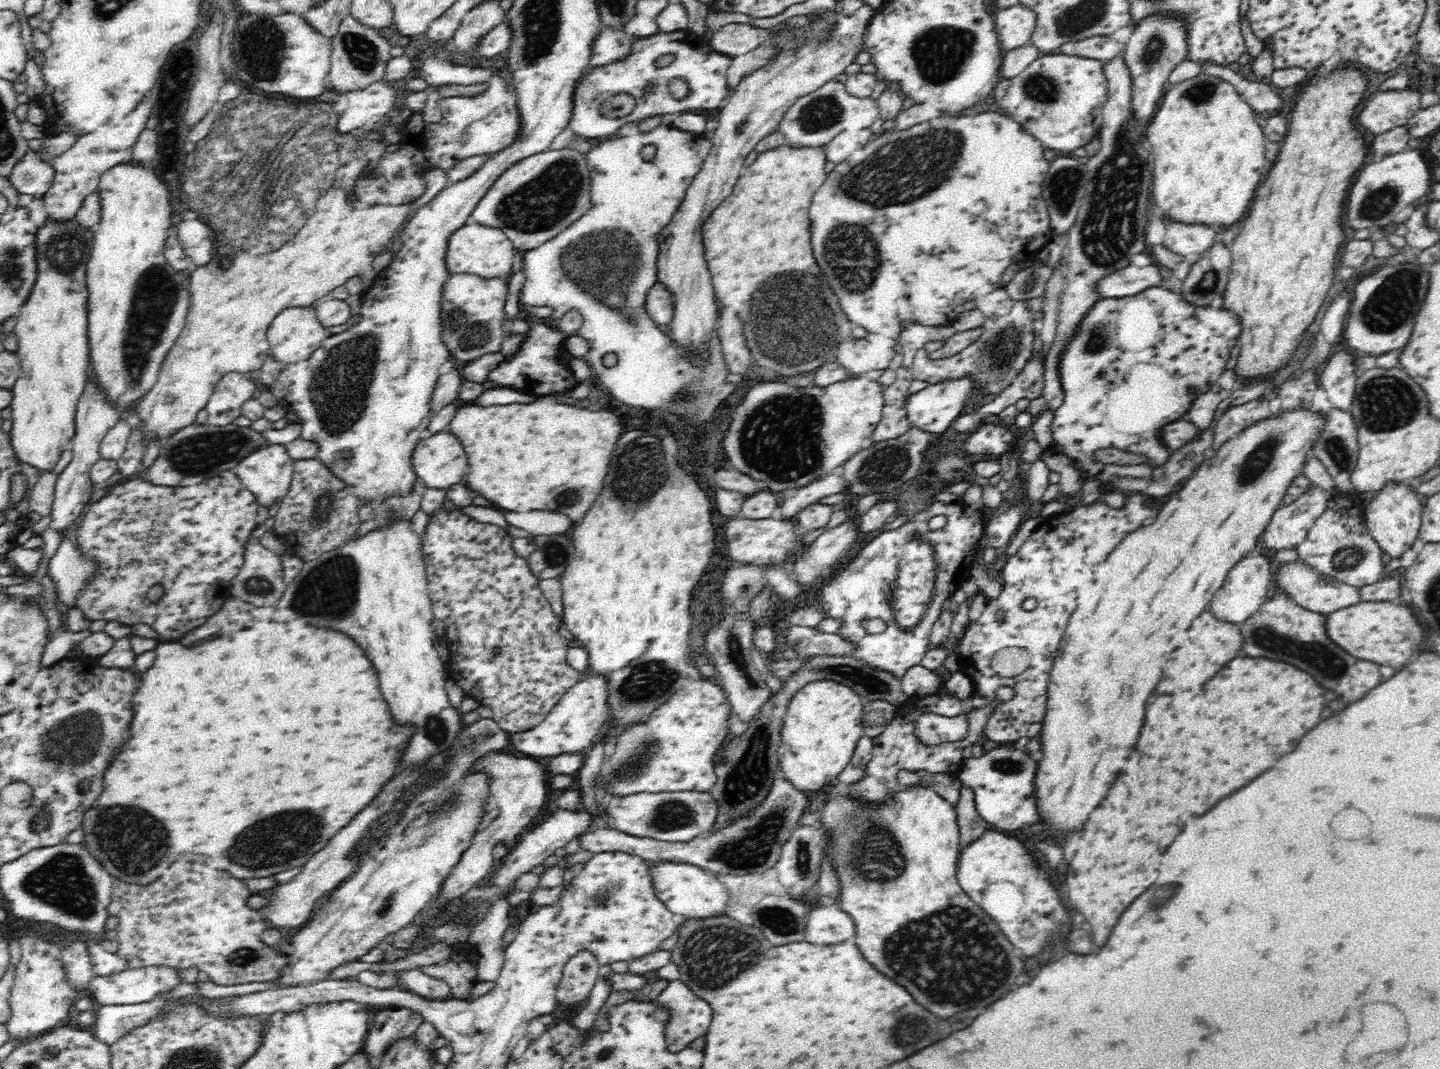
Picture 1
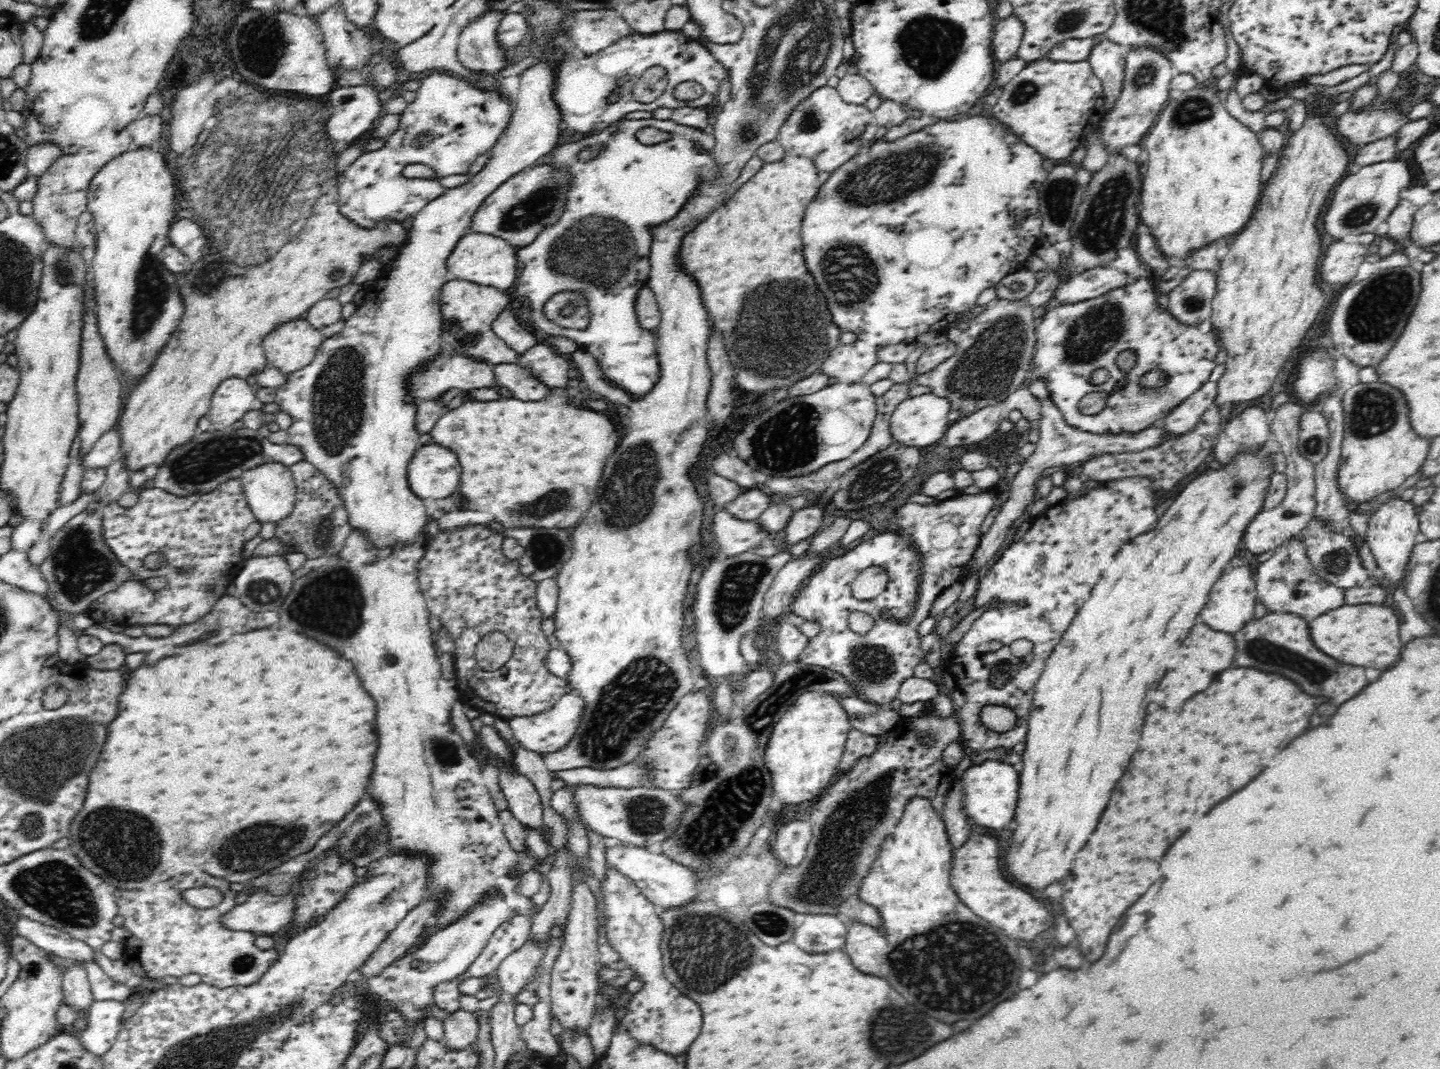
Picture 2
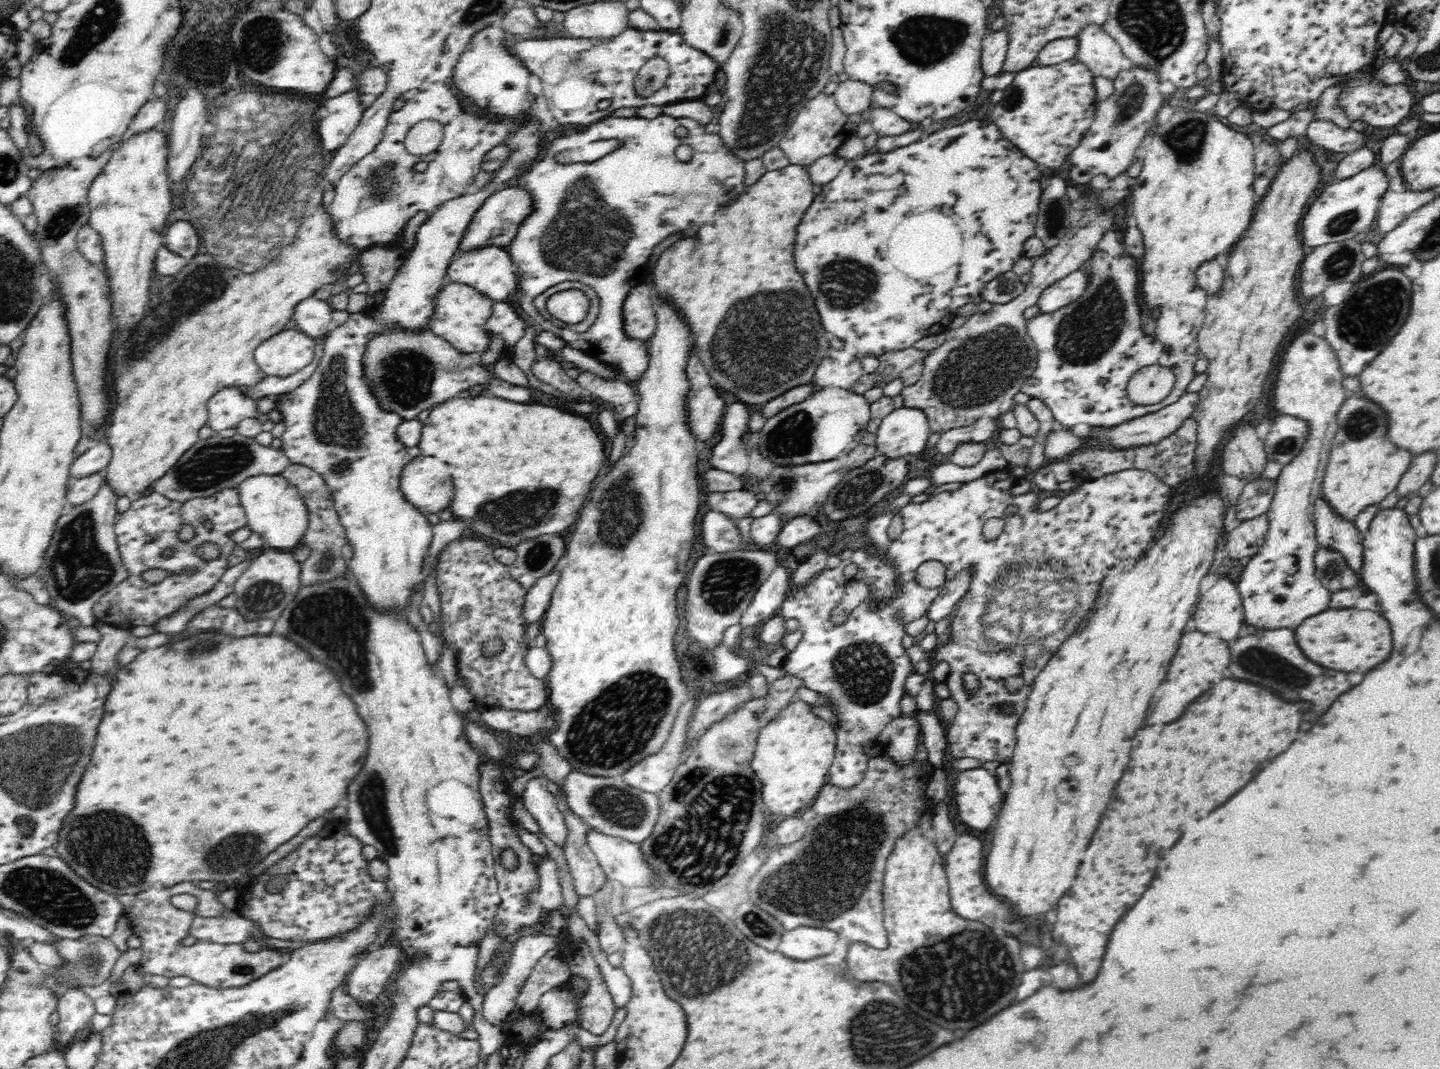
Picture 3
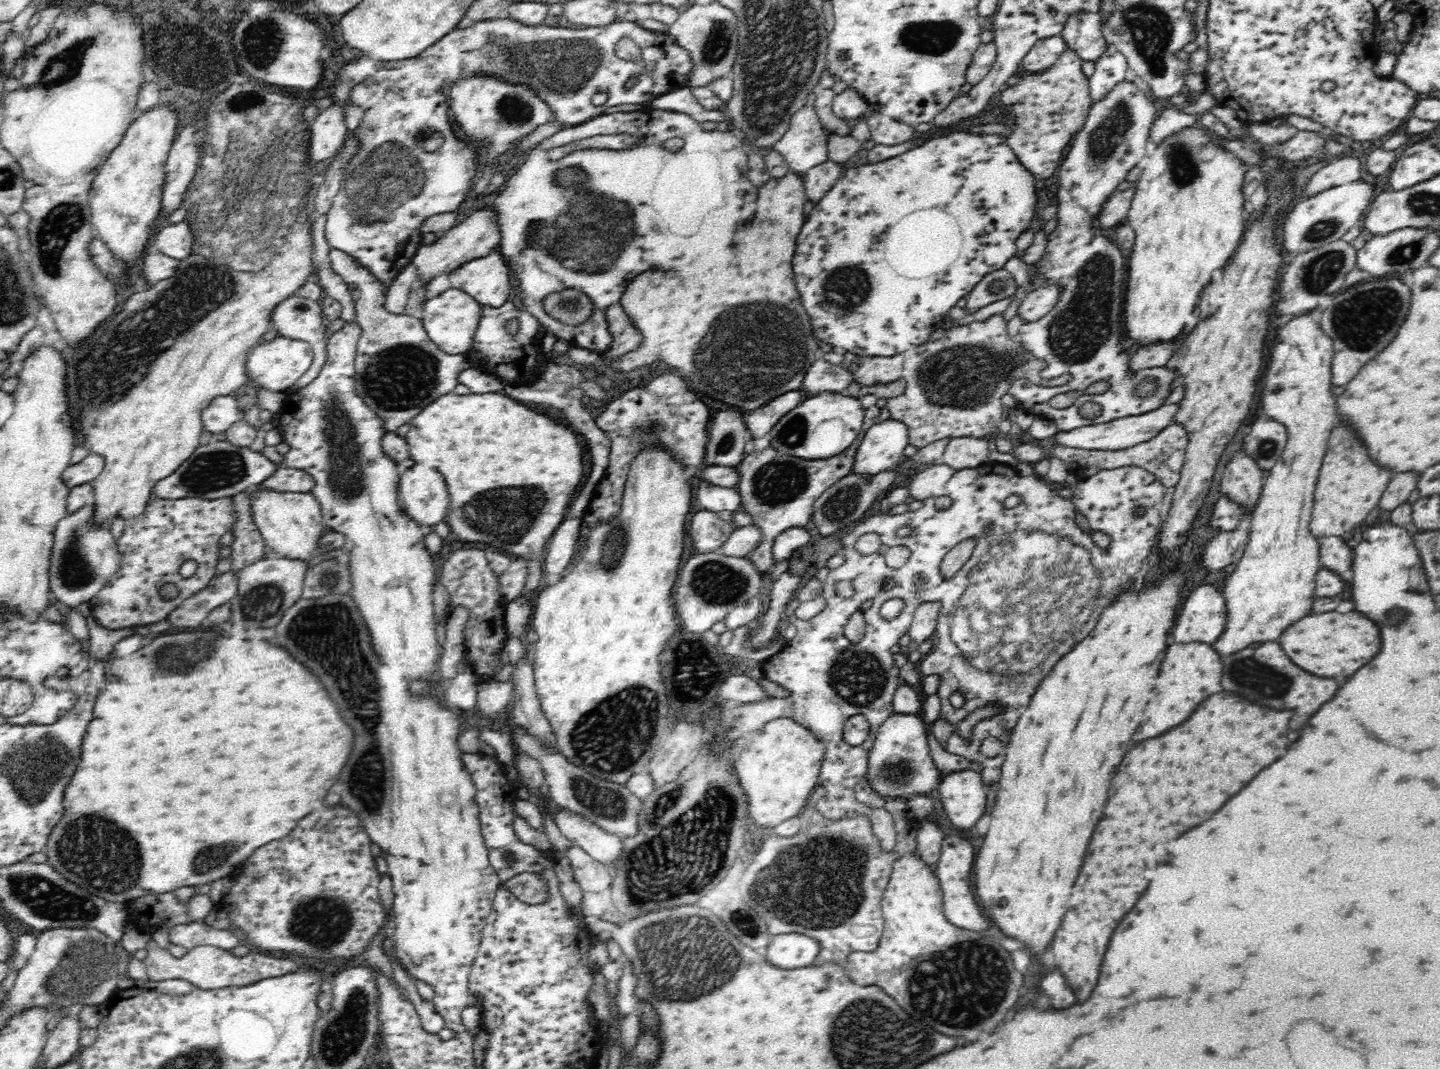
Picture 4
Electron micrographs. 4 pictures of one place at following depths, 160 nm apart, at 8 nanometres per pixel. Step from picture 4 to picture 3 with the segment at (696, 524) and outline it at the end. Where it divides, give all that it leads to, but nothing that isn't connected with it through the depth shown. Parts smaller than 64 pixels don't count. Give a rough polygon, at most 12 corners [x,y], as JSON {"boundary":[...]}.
{"boundary":[[712,510],[702,518],[702,538],[713,553],[742,544],[734,519]]}

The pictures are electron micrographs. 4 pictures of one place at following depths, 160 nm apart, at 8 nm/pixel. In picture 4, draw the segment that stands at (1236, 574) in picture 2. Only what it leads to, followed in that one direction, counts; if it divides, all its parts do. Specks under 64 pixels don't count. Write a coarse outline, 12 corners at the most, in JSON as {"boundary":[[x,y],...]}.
{"boundary":[[1214,584],[1186,597],[1174,642],[1225,634],[1228,601]]}

